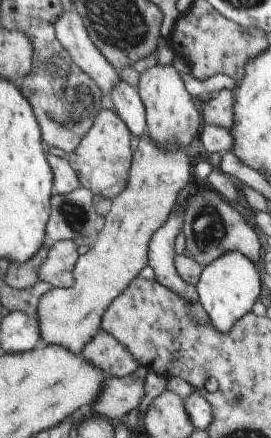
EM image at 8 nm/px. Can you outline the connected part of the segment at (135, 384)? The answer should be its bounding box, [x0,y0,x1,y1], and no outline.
[92,373,147,420]

